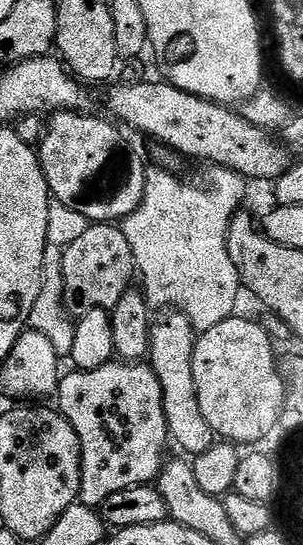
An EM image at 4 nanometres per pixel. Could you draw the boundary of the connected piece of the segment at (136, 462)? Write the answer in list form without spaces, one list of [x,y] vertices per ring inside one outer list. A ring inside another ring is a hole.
[[[110,363],[95,371],[69,371],[60,378],[55,392],[60,413],[75,427],[81,444],[80,504],[100,507],[115,491],[156,482],[165,466],[165,444],[170,444],[169,428],[163,411],[163,391],[155,371],[145,363]]]

